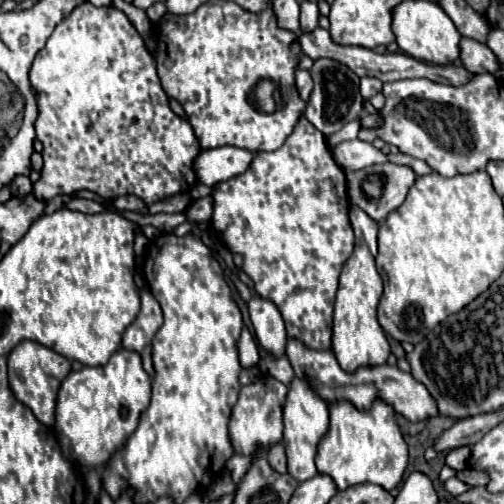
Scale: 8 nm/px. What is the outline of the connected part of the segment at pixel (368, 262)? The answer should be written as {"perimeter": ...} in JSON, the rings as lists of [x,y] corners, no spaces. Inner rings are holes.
{"perimeter":[[[355,205],[349,209],[349,219],[355,231],[355,251],[347,259],[339,279],[331,351],[335,353],[339,365],[345,371],[355,371],[357,367],[363,365],[385,365],[391,351],[389,351],[389,341],[385,337],[385,331],[377,321],[377,305],[383,295],[383,279],[375,265],[379,223],[375,223],[375,219],[371,219],[365,211],[359,211],[359,207]]]}

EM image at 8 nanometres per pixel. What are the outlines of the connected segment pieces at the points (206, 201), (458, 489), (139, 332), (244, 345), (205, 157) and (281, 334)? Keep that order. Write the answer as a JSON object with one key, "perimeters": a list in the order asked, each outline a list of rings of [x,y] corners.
{"perimeters":[[[[207,195],[207,197],[201,197],[195,203],[191,203],[191,207],[187,209],[187,219],[191,223],[195,223],[195,221],[203,223],[203,221],[211,219],[211,211],[213,211],[213,195]]],[[[451,477],[449,481],[445,481],[445,489],[451,493],[451,495],[461,495],[461,493],[465,493],[465,491],[469,491],[471,489],[471,485],[467,485],[467,483],[463,483],[463,481],[459,481],[457,477]]],[[[141,291],[141,311],[135,317],[135,321],[125,329],[123,347],[131,351],[141,351],[145,345],[151,343],[161,323],[163,323],[163,313],[159,303],[149,291]]],[[[247,327],[241,331],[241,337],[239,337],[239,341],[237,341],[237,349],[239,349],[241,367],[249,369],[249,367],[255,367],[255,365],[259,363],[257,343],[255,343],[255,339],[253,339],[253,335],[249,333]]],[[[217,147],[201,151],[195,159],[197,179],[205,185],[223,183],[235,175],[241,175],[251,165],[253,153],[239,147]]],[[[253,295],[253,299],[249,301],[249,315],[251,315],[257,341],[269,353],[283,355],[287,333],[285,333],[283,317],[279,315],[279,309],[275,307],[275,303],[271,303],[271,299],[263,299],[261,295]]]]}

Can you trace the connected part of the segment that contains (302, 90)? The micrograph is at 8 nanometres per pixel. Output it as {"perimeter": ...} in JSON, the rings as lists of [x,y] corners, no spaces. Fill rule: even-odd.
{"perimeter":[[[299,69],[295,73],[295,81],[297,81],[297,89],[299,89],[299,95],[307,101],[311,91],[313,91],[313,83],[311,83],[311,73],[305,71],[305,69]]]}

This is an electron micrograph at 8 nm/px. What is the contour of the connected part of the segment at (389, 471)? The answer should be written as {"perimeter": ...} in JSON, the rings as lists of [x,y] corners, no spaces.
{"perimeter":[[[341,399],[329,405],[329,431],[317,445],[317,469],[331,475],[339,491],[357,483],[377,483],[391,491],[399,485],[407,467],[407,443],[397,425],[395,409],[383,399],[375,399],[369,411],[359,411],[351,401]]]}

